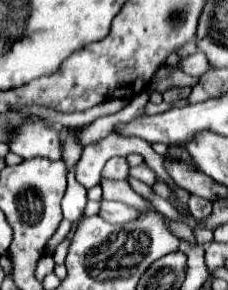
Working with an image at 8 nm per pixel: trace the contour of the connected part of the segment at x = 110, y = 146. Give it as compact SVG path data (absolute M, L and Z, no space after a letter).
M108 135L96 143L90 143L83 148L81 157L76 164L76 181L90 189L98 185L100 173L104 163L110 157L126 157L130 153L140 153L146 162L157 175L163 180L178 197L180 203L188 209L189 193L174 183L172 178L166 173L163 160L164 157L157 154L146 141L138 137L122 137L122 135Z

